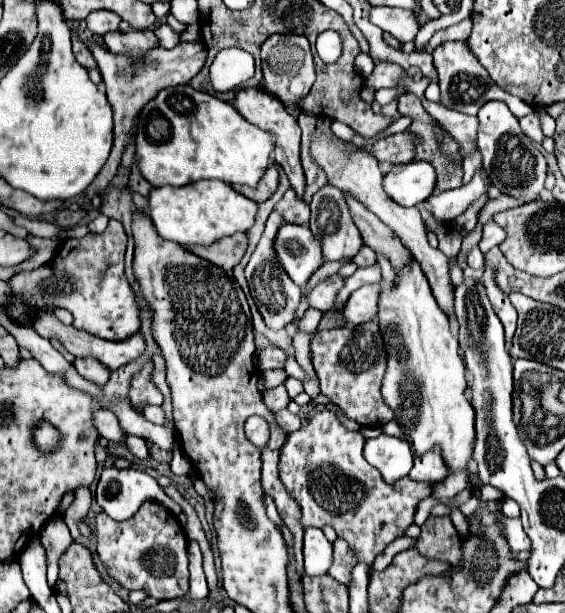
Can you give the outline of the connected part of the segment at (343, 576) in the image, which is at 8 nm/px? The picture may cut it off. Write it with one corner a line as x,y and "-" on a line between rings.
337,538
333,542
333,564
329,568
329,576
341,584
349,584
351,568
355,564
357,564
357,560
353,560
353,556
349,556
349,546
345,546
345,540

